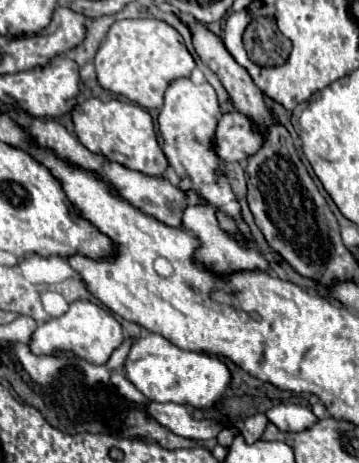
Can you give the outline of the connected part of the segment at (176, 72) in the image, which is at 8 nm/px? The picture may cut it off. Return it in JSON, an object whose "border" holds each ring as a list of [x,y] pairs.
{"border":[[[118,20],[110,26],[108,36],[94,58],[96,76],[104,90],[124,96],[142,108],[162,108],[164,92],[170,82],[190,78],[196,62],[188,52],[184,38],[162,20]]]}

